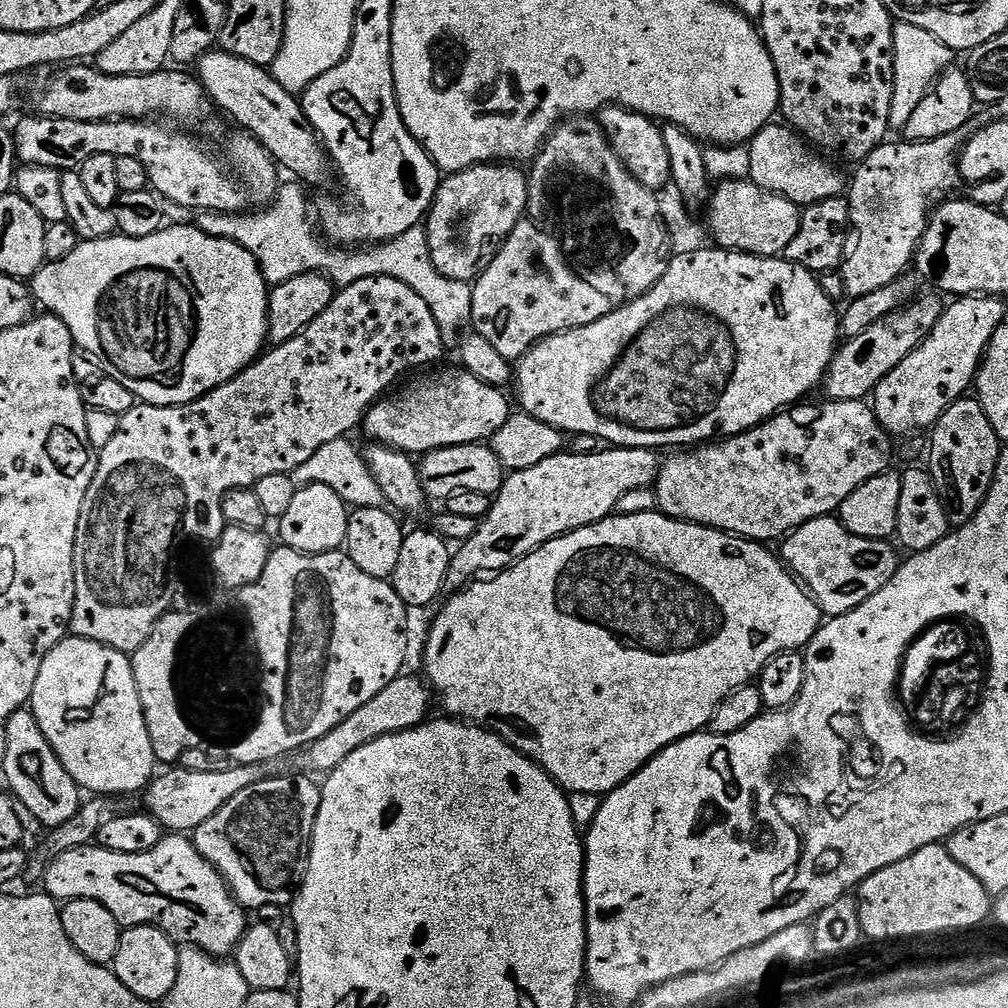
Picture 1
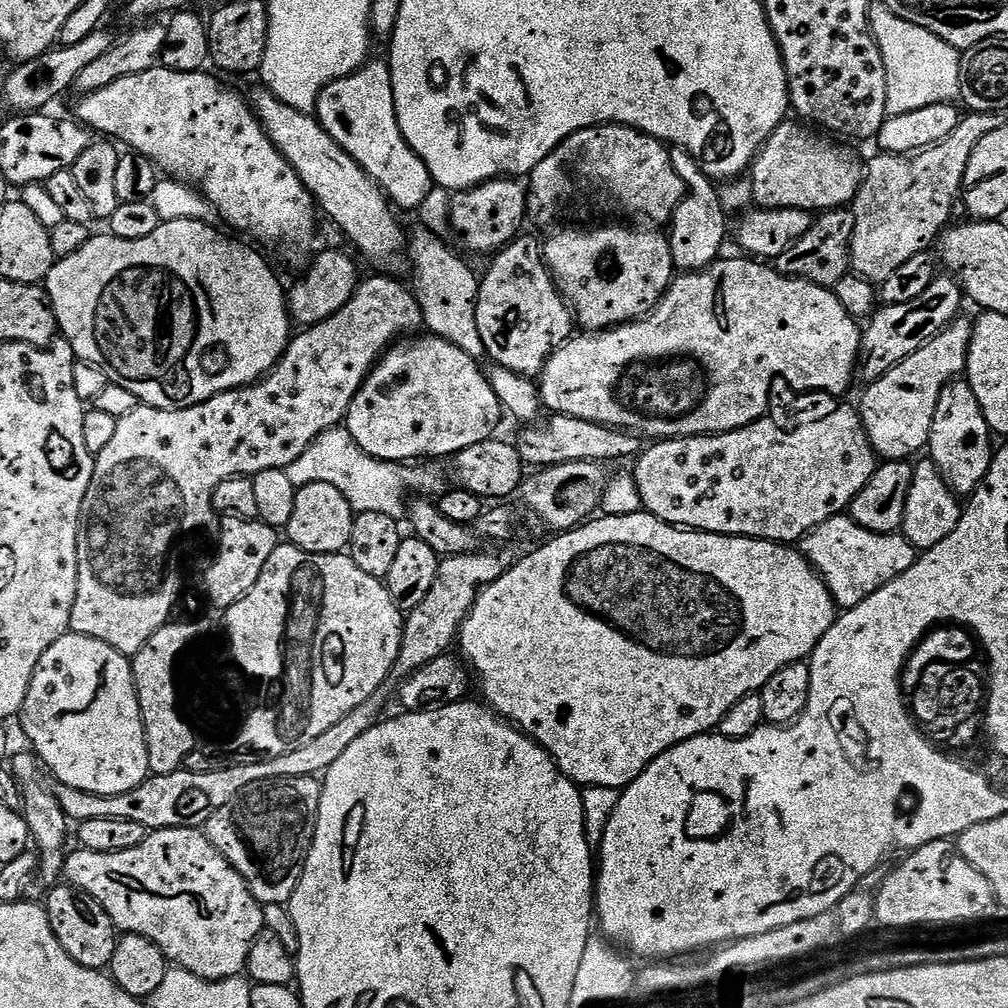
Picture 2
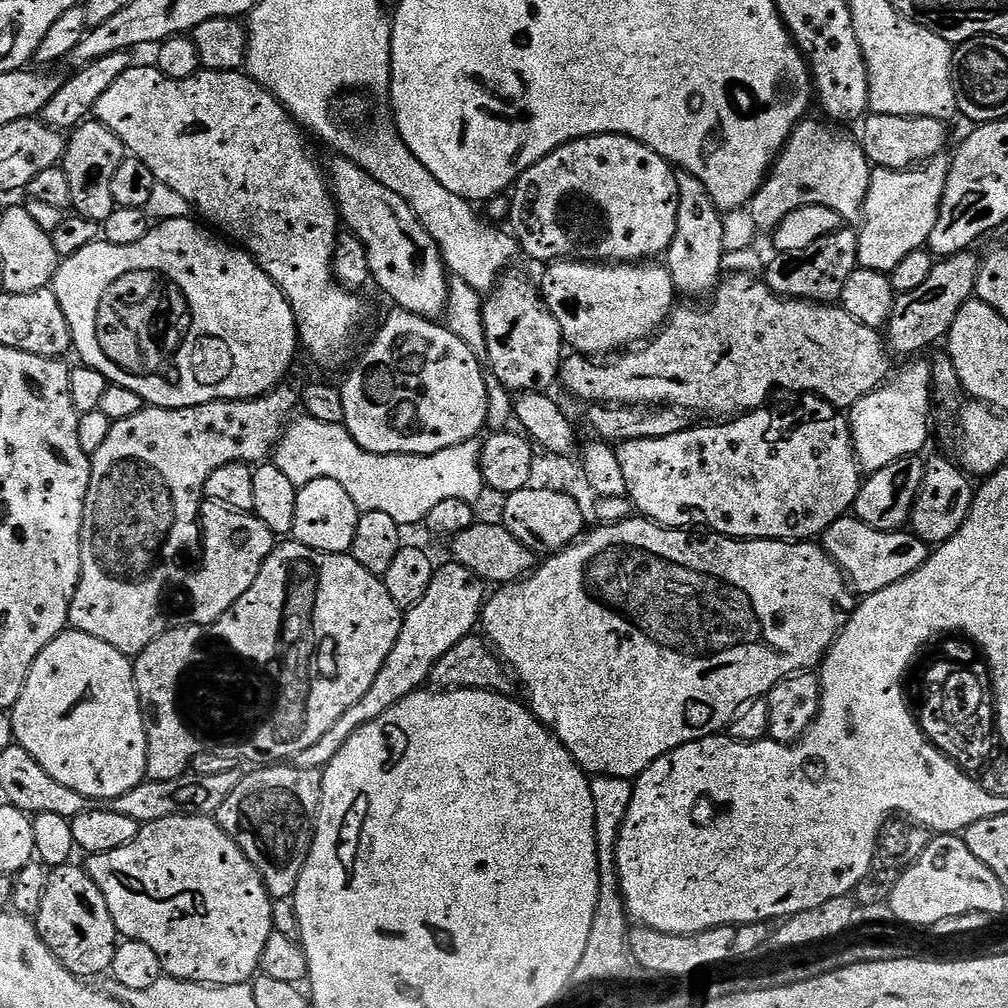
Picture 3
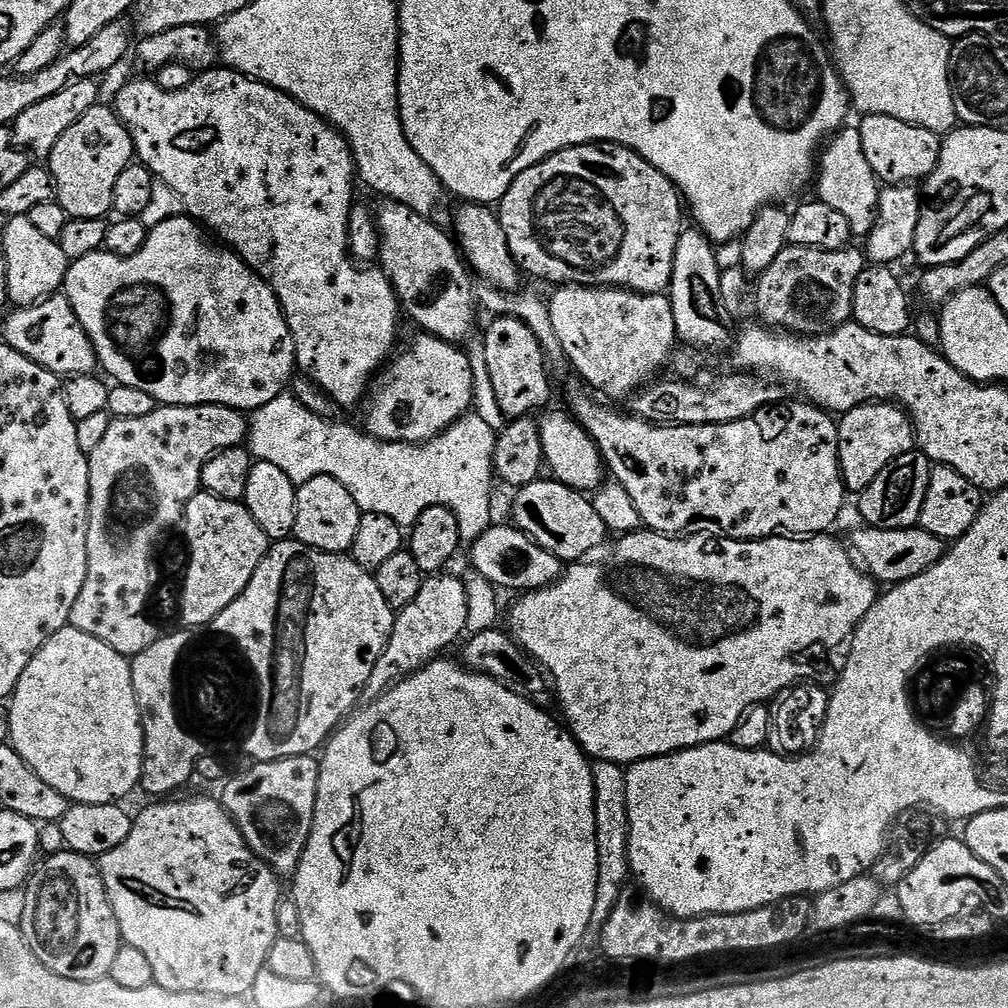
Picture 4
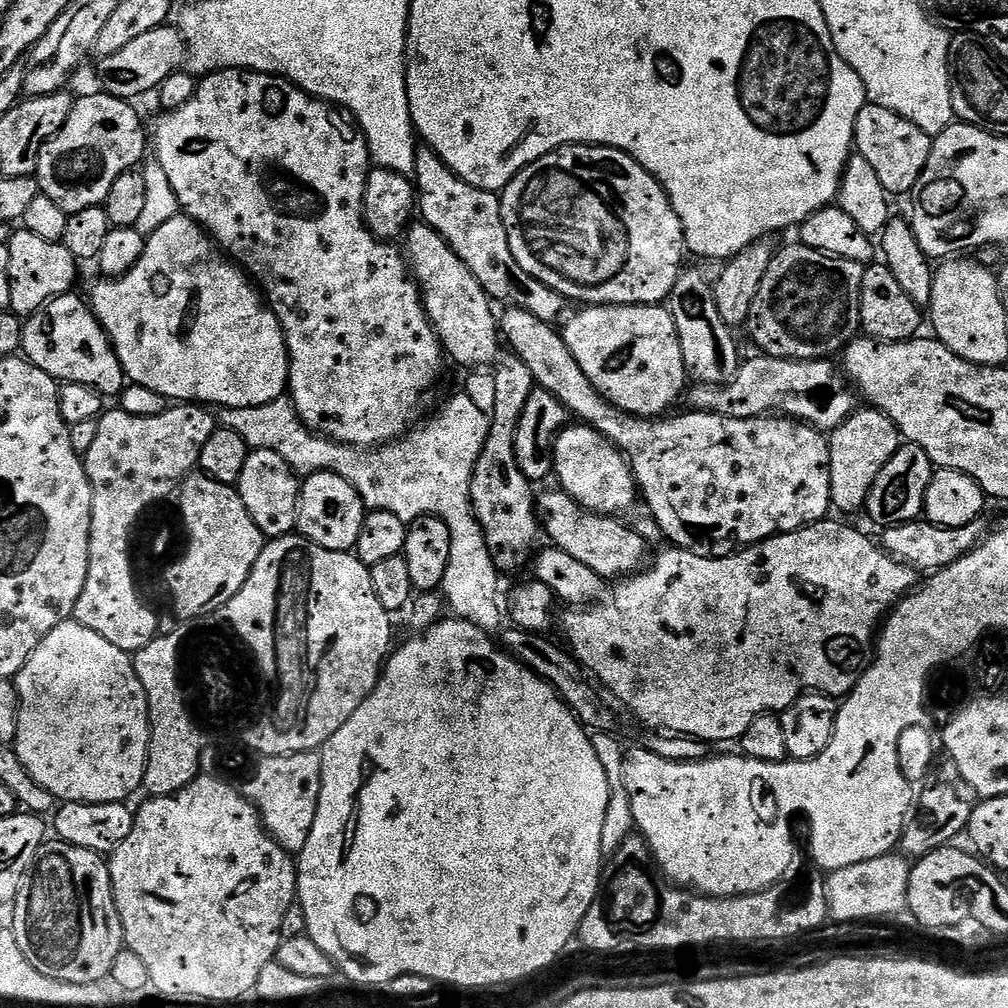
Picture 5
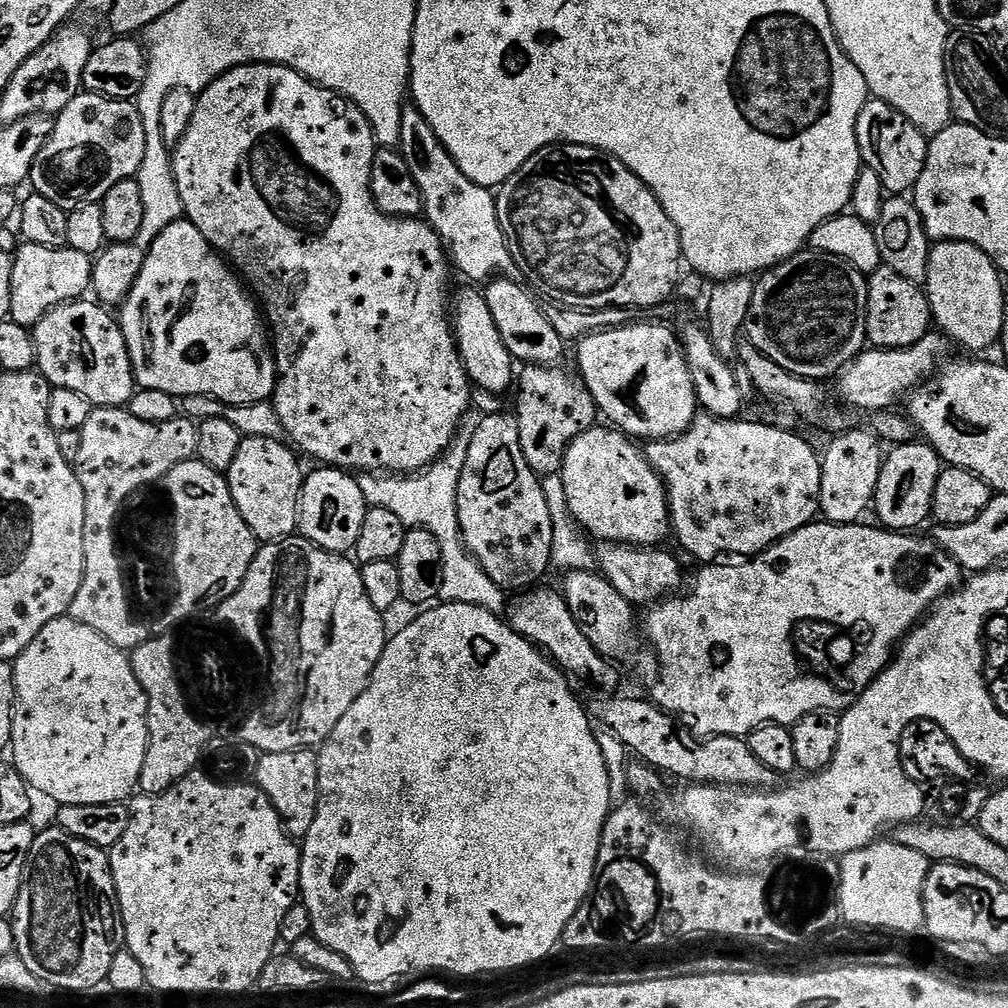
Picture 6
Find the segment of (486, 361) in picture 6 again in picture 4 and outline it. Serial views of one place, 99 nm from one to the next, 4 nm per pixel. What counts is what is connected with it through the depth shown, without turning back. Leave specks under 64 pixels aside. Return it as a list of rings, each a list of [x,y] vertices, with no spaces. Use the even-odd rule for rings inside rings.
[[[384,202],[378,208],[378,223],[380,226],[380,259],[379,267],[388,275],[392,289],[400,300],[401,309],[417,325],[417,329],[429,332],[431,336],[442,338],[446,342],[459,345],[473,335],[472,327],[476,324],[476,288],[473,273],[470,271],[457,241],[448,236],[435,224],[435,219],[410,210],[410,206],[395,202]]]

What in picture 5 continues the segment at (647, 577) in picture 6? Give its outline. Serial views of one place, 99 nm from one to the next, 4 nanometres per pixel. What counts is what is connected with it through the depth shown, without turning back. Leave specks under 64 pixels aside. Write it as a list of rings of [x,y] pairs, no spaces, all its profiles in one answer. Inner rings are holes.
[[[563,490],[541,492],[542,494],[536,496],[536,515],[542,525],[543,535],[548,535],[552,539],[549,541],[566,554],[570,554],[570,558],[578,558],[578,562],[590,566],[594,574],[604,577],[608,582],[627,578],[645,567],[644,555],[648,552],[648,544],[634,529],[627,528],[620,521],[623,519],[601,516],[598,512],[583,508],[575,498]]]

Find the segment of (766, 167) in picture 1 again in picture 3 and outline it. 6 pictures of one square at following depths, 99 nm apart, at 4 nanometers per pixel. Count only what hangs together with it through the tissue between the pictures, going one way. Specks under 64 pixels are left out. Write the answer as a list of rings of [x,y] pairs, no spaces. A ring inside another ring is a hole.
[[[812,119],[801,120],[788,135],[788,141],[780,149],[776,163],[747,205],[748,212],[754,214],[757,233],[775,232],[786,214],[802,206],[830,206],[830,210],[840,215],[841,221],[852,226],[861,223],[873,165],[868,163],[864,146],[855,135],[847,136],[839,132],[844,130],[831,123],[819,124]]]

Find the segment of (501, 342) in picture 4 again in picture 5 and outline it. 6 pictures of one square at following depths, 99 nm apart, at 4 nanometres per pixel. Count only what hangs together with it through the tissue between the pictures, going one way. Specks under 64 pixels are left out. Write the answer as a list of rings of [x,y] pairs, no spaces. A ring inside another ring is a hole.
[[[511,354],[505,355],[495,365],[492,376],[495,383],[492,425],[486,446],[482,446],[482,454],[474,466],[470,498],[476,520],[484,531],[484,540],[492,551],[492,561],[501,573],[516,572],[520,568],[520,556],[526,555],[528,551],[531,553],[537,547],[536,535],[539,537],[542,532],[542,525],[536,515],[533,481],[522,474],[514,450],[516,423],[522,418],[522,410],[526,410],[526,402],[537,383],[530,370],[526,370],[526,362]]]

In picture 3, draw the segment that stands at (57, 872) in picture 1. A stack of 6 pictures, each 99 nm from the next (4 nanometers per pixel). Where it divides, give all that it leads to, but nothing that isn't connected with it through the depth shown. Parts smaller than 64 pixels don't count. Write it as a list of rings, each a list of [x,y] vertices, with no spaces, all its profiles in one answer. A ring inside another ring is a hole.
[[[171,816],[170,818],[158,818],[158,822],[150,822],[141,827],[139,834],[126,846],[118,846],[118,850],[110,850],[106,854],[97,856],[89,855],[87,857],[86,867],[90,878],[102,890],[102,898],[106,898],[106,906],[110,906],[110,914],[114,918],[114,926],[117,933],[124,940],[137,940],[146,942],[154,954],[158,954],[158,962],[163,975],[173,976],[175,980],[185,980],[195,984],[246,984],[249,983],[260,972],[260,959],[262,950],[266,950],[266,942],[272,937],[272,902],[273,899],[268,895],[266,886],[262,882],[262,874],[242,854],[242,850],[222,830],[220,823],[210,816]]]

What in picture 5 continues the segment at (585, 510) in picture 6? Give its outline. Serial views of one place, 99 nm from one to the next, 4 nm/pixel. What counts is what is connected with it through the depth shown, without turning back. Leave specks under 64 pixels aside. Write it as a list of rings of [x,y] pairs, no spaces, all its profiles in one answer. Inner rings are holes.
[[[587,424],[563,428],[556,437],[556,448],[552,452],[554,474],[560,480],[560,487],[575,498],[583,508],[598,512],[601,516],[624,514],[635,500],[638,500],[636,476],[624,455],[600,432]]]

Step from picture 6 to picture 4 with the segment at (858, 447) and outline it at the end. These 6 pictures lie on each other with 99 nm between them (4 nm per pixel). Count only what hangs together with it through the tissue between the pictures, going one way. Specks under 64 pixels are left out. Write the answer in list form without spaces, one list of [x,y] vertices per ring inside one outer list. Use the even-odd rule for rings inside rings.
[[[863,404],[839,417],[838,458],[844,486],[849,493],[865,492],[870,482],[874,482],[874,478],[878,478],[878,474],[882,474],[882,470],[894,462],[894,458],[913,451],[916,447],[916,431],[912,428],[912,420],[899,404]]]

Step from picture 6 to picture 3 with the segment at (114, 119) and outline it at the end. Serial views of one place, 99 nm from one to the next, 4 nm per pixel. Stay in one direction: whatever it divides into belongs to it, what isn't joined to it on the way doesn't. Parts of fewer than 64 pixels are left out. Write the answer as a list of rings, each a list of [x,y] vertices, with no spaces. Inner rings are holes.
[[[95,118],[79,125],[67,137],[62,167],[70,182],[72,208],[79,215],[101,222],[110,218],[112,209],[116,207],[110,194],[110,182],[114,182],[114,173],[124,161],[125,155],[126,149],[122,141]]]

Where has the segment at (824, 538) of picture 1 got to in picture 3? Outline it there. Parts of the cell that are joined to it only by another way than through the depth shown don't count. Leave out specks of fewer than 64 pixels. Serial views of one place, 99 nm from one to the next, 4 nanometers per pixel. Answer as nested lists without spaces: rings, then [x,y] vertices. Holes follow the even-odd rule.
[[[852,514],[841,516],[824,531],[822,547],[835,560],[849,585],[861,597],[886,590],[886,586],[894,586],[894,582],[902,582],[902,578],[921,568],[930,555],[929,545],[918,538],[915,532],[883,532],[874,526],[866,526]]]

